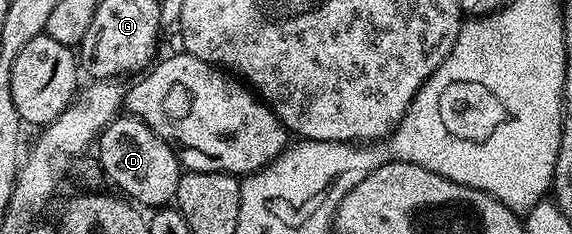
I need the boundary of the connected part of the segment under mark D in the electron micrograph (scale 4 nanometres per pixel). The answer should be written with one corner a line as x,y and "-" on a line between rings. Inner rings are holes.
128,114
118,115
108,126
103,129
100,136
95,141
95,152
97,148
96,163
99,165
104,179
110,180
114,184
116,191
122,197
128,198
134,205
144,206
149,210
156,210
172,205
177,199
177,187
183,175
183,169
180,160
173,153
173,148
151,126
147,126
138,116

